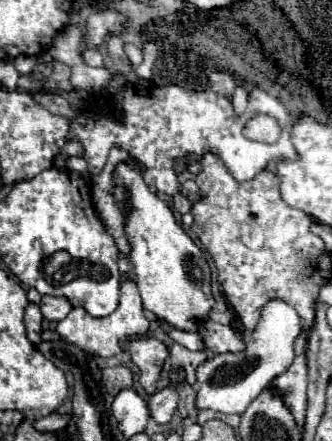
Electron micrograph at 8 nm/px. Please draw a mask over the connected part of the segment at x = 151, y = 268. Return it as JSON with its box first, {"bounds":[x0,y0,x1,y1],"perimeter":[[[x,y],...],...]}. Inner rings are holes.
{"bounds":[113,162,215,332],"perimeter":[[[119,162],[113,174],[113,186],[123,188],[123,220],[131,246],[129,258],[135,270],[135,282],[143,300],[143,308],[173,328],[195,332],[215,300],[211,296],[211,270],[191,236],[175,220],[169,204],[153,194],[143,180],[141,166],[135,162]]]}

